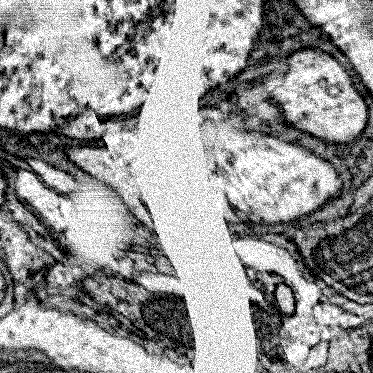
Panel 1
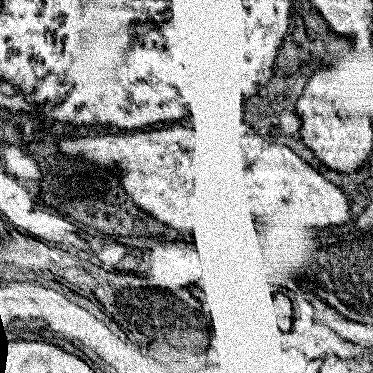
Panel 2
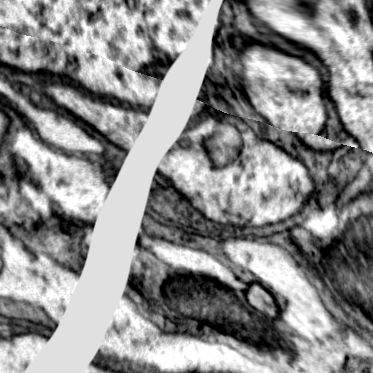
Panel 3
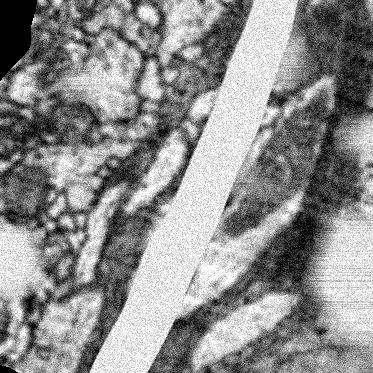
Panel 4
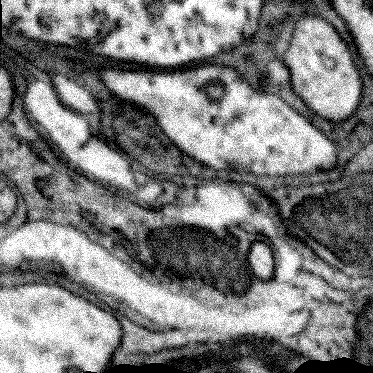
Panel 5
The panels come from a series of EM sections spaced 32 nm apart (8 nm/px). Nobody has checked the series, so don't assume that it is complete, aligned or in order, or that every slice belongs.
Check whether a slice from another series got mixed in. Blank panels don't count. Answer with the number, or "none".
4

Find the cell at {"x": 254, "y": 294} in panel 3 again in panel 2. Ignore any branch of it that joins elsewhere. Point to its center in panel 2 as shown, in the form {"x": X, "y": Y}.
{"x": 282, "y": 307}

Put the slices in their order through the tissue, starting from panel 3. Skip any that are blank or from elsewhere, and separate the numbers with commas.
3, 1, 5, 2

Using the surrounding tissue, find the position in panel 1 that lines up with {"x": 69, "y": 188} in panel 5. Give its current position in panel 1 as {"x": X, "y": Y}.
{"x": 60, "y": 269}

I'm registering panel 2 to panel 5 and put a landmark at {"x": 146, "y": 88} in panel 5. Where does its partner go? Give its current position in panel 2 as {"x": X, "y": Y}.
{"x": 106, "y": 151}

